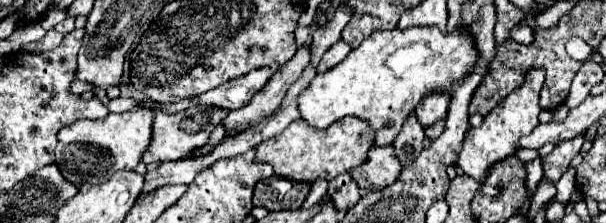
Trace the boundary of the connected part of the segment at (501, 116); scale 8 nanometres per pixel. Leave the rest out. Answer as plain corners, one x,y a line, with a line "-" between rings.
530,69
526,73
526,83
516,89
514,93
508,95
508,99
504,99
500,105
496,105
482,121
480,127
472,127
472,131
468,131
464,143
462,143
462,151
458,155
458,167
470,175
472,179
484,183
484,179
488,177
488,171
494,163
516,155
516,151
520,149
518,141
532,133
540,121
540,107
538,107
538,93
542,89
544,83
544,71
542,69

